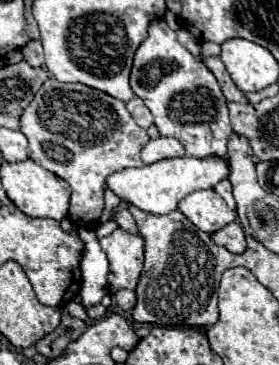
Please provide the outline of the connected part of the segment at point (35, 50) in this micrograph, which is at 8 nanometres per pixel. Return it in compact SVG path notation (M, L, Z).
M29 41L23 49L23 57L25 57L25 61L29 63L29 65L33 65L33 67L43 67L43 63L45 63L45 59L43 59L43 45L41 45L41 41Z

